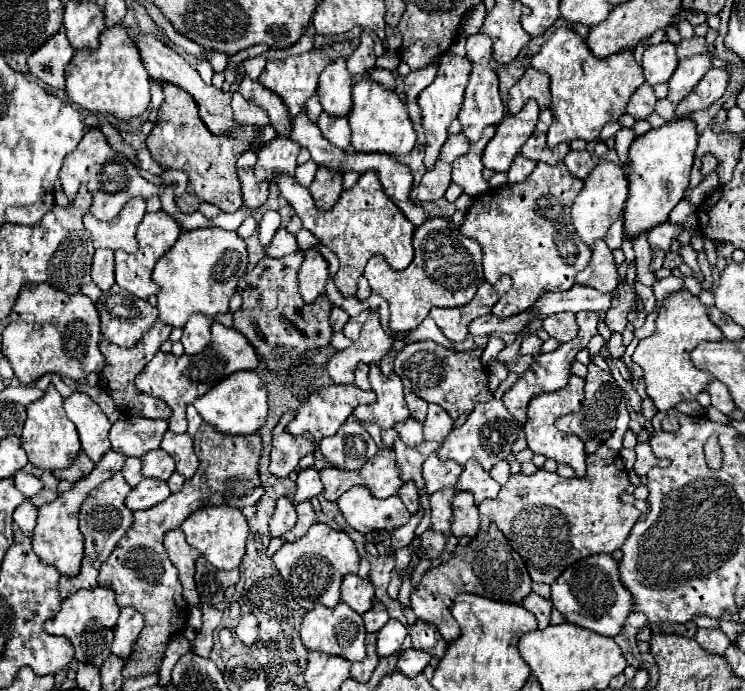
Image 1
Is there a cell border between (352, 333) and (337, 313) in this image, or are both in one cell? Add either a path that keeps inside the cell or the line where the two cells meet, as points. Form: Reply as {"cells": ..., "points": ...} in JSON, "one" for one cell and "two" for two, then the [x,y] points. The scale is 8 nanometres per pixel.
{"cells":"two","points":[[342,332],[344,326],[346,325],[346,322],[348,322],[348,320],[351,317]]}

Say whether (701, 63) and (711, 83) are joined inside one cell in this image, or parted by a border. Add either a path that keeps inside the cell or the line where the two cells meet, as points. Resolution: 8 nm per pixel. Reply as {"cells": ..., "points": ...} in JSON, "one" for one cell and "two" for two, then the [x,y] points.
{"cells":"two","points":[[678,105],[685,97],[688,97],[688,94],[692,93],[692,90],[695,89],[696,84],[700,83],[704,74],[707,74],[713,68]]}

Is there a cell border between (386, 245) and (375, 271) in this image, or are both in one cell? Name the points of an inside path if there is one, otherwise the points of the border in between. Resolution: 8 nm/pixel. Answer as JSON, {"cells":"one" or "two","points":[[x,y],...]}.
{"cells":"two","points":[[363,275],[368,260],[375,255],[382,255],[394,270],[402,271],[404,268],[407,268],[414,259],[412,238],[415,227]]}

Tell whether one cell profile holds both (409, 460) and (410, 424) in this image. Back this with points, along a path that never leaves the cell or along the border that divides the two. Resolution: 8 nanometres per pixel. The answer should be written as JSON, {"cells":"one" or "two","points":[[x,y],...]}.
{"cells":"two","points":[[399,437],[408,446],[411,447],[416,447],[418,446],[418,444],[421,444],[425,441]]}

